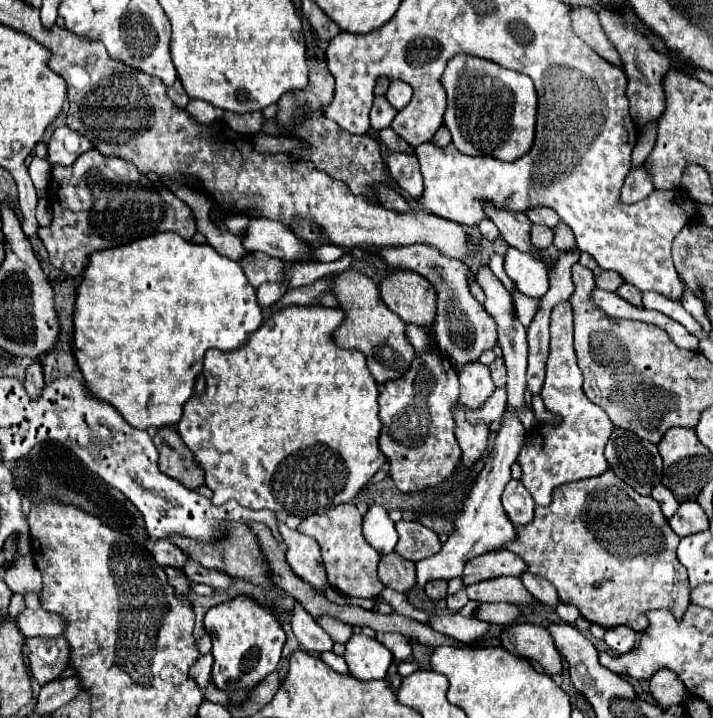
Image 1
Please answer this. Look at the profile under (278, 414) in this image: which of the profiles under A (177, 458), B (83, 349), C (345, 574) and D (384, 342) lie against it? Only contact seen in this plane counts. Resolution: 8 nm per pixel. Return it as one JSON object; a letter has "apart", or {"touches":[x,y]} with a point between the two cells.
{"A":{"touches":[193,454]},"B":{"touches":[232,349]},"C":{"touches":[328,510]},"D":{"touches":[368,368]}}

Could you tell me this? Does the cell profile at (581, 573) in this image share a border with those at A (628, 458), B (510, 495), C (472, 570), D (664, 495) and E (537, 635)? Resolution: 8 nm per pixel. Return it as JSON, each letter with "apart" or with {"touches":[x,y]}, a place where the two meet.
{"A":{"touches":[625,481]},"B":{"touches":[530,521]},"C":{"touches":[518,556]},"D":{"touches":[659,506]},"E":"apart"}

